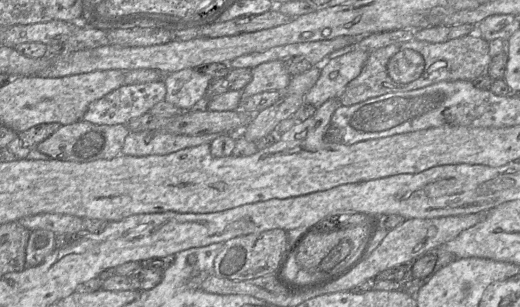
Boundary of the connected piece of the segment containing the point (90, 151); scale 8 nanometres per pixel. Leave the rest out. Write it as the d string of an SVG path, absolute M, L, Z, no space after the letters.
M80 120L70 125L61 126L55 133L39 143L36 148L51 159L73 162L92 162L112 159L121 154L124 141L130 130L127 125L99 125Z

